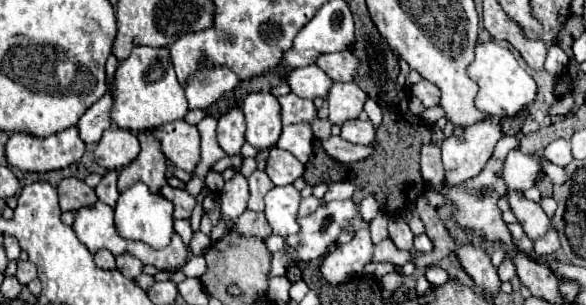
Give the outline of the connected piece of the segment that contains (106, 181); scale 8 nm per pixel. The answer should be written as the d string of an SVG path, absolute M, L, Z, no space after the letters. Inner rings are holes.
M108 171L108 173L102 177L102 181L98 183L98 187L96 187L98 199L104 201L104 203L110 205L110 207L116 205L118 195L120 195L118 189L116 189L116 179L118 179L118 173L116 173L116 171Z

